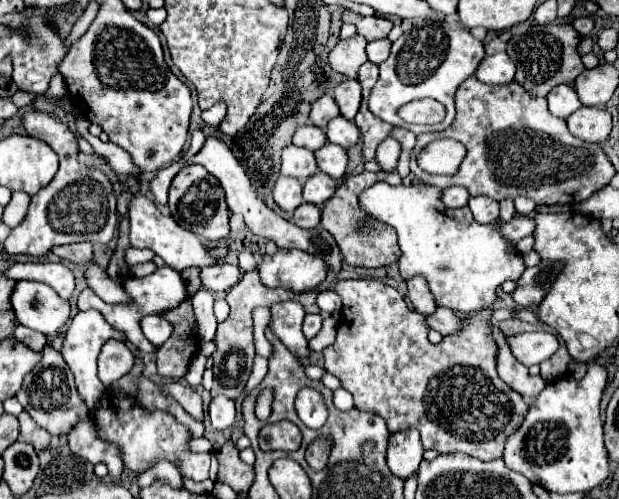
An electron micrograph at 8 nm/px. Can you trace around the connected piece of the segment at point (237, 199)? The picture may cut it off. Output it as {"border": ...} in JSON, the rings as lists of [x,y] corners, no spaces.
{"border":[[[207,137],[205,145],[201,147],[201,151],[195,153],[193,157],[189,157],[189,159],[185,161],[185,165],[193,165],[193,163],[203,165],[211,175],[215,175],[215,177],[219,179],[221,187],[223,187],[225,193],[227,193],[227,205],[229,205],[229,209],[231,209],[233,213],[241,213],[243,219],[245,219],[245,223],[249,225],[249,229],[251,229],[255,235],[259,235],[259,237],[263,237],[263,239],[275,241],[279,249],[303,249],[303,251],[311,253],[311,255],[319,255],[321,259],[325,259],[327,267],[329,267],[333,273],[339,273],[339,271],[341,271],[341,251],[339,251],[335,239],[331,237],[331,233],[327,233],[323,227],[315,227],[315,229],[311,229],[311,231],[303,231],[303,229],[297,227],[293,221],[287,221],[287,219],[283,219],[281,215],[277,215],[275,211],[271,211],[271,209],[263,203],[263,199],[255,193],[253,185],[249,183],[249,177],[247,177],[245,169],[243,169],[241,163],[235,159],[235,155],[233,155],[233,151],[229,149],[227,143],[223,143],[223,141],[217,139],[217,137]]]}

